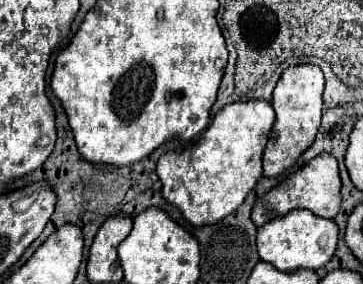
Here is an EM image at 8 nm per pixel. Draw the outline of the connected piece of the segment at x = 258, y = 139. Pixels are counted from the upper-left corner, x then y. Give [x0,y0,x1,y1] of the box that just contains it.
[157,100,275,226]

